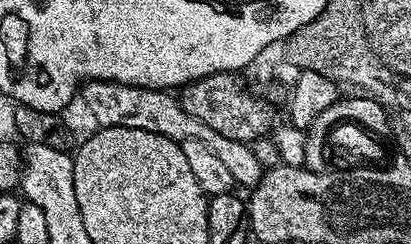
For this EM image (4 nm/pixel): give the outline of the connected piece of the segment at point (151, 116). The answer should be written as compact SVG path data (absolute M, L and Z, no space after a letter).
M87 81L81 87L80 95L86 101L86 110L98 121L99 127L111 126L112 128L140 128L140 132L156 132L160 136L168 136L173 142L181 143L184 140L200 140L200 144L208 144L220 160L232 172L232 180L239 187L253 188L263 176L264 165L253 154L251 147L245 142L228 140L228 136L220 136L208 124L200 124L196 116L188 116L184 112L179 99L173 93L164 90L149 90L139 86L129 86L119 82Z

